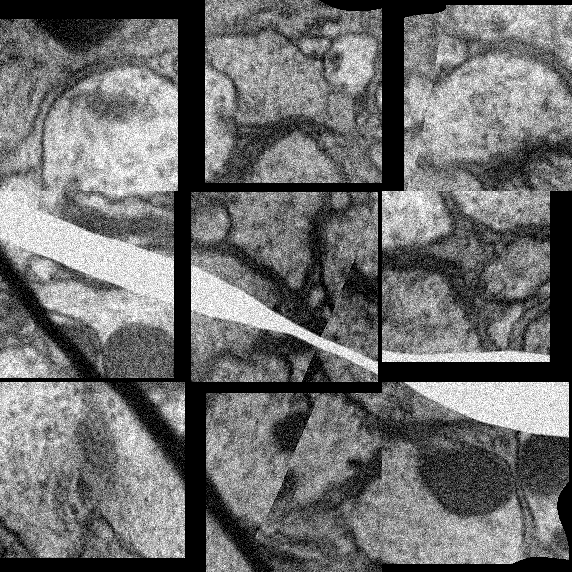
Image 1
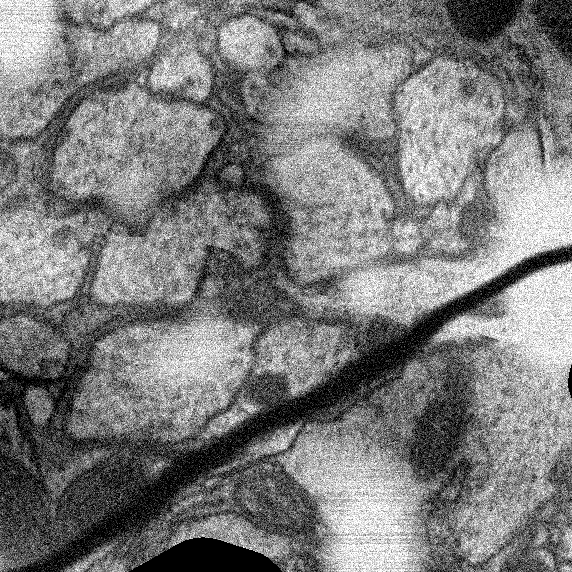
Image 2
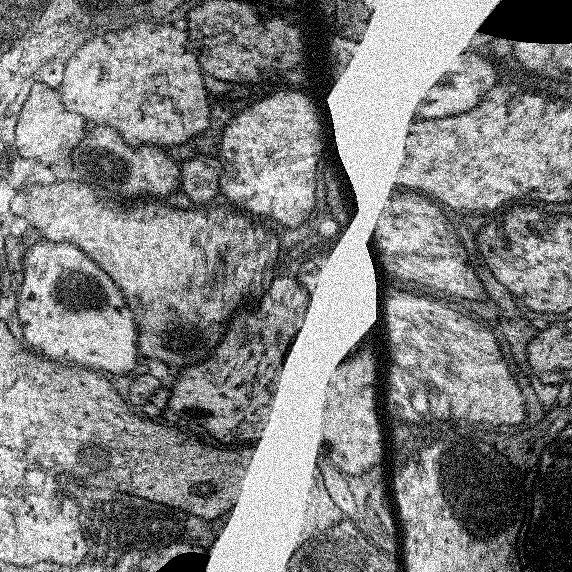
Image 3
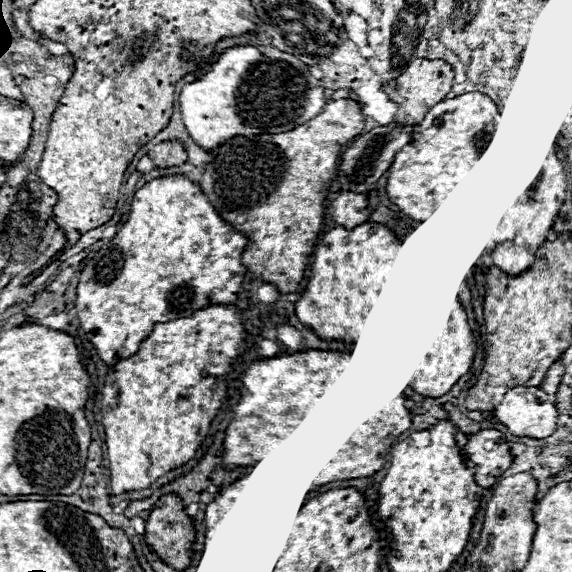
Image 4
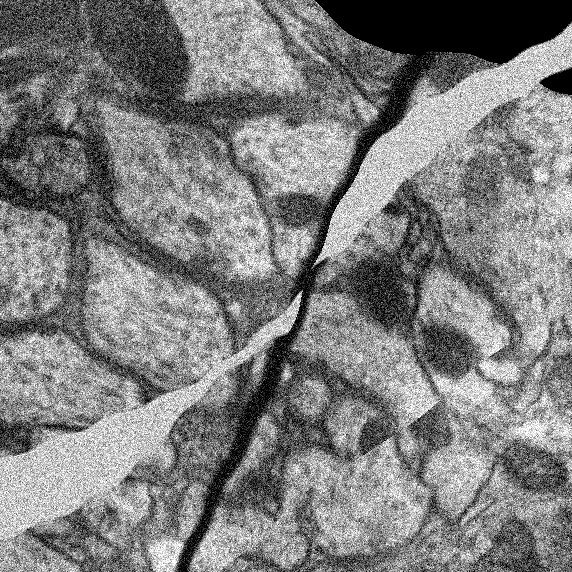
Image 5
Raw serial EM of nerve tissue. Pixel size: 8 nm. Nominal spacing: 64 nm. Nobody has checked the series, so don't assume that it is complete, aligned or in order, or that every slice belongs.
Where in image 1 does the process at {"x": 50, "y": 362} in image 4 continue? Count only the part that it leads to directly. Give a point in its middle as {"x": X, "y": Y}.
{"x": 445, "y": 503}

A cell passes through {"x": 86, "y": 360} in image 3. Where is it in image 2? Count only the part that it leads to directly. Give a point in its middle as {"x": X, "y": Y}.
{"x": 489, "y": 307}

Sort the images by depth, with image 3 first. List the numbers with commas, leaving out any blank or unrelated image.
3, 5, 2, 1, 4

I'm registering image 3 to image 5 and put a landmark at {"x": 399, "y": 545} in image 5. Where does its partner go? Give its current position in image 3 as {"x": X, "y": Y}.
{"x": 82, "y": 53}

